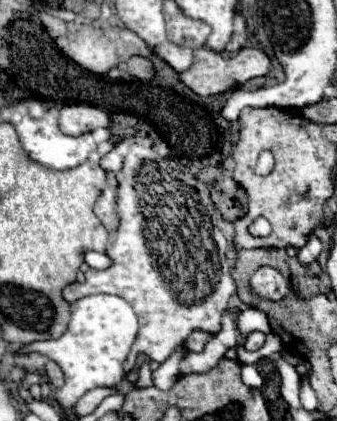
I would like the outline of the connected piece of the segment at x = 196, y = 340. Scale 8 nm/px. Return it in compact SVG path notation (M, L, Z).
M192 331L190 333L190 339L186 341L186 347L190 349L190 351L196 351L196 353L200 353L202 349L204 349L204 345L210 341L214 337L214 333L204 333L204 331Z

